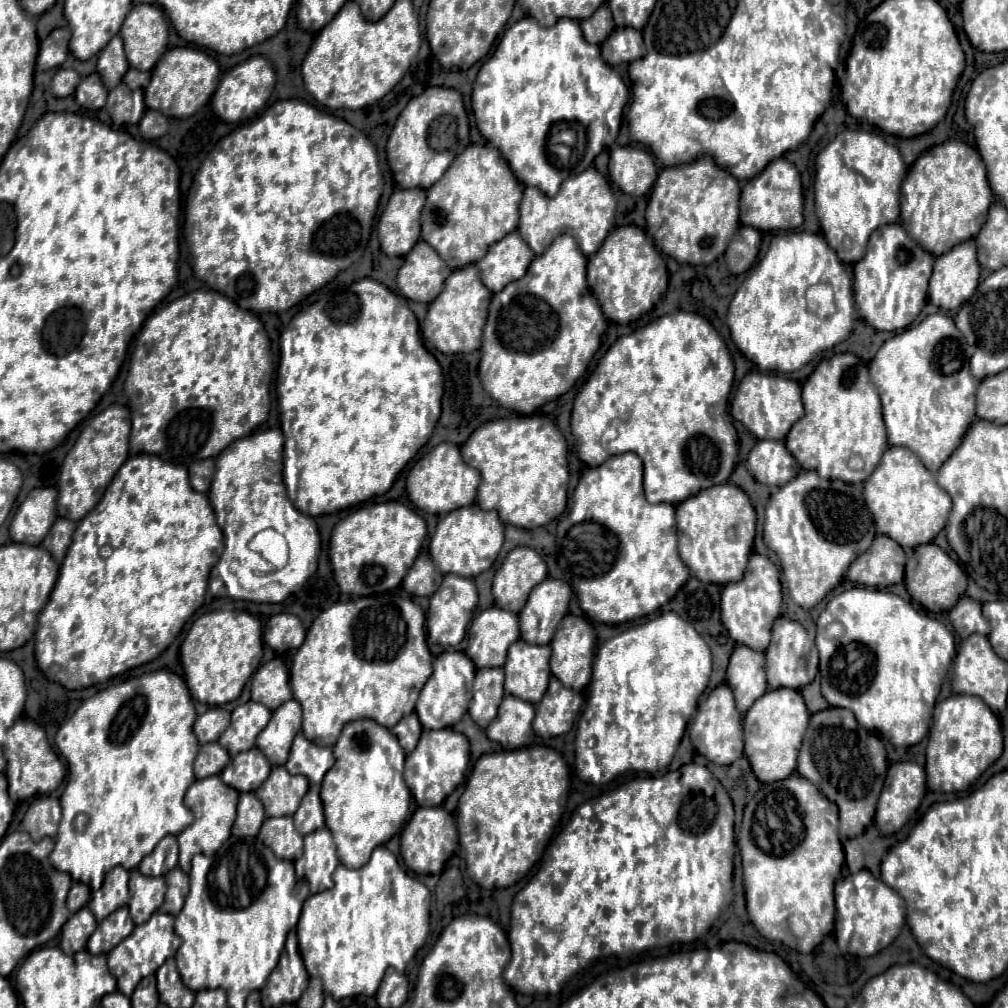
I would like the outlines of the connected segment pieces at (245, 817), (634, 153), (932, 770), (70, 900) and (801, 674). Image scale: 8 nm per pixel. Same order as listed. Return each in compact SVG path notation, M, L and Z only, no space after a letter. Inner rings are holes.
M255 793L241 795L237 805L237 819L233 823L235 837L255 837L265 821L265 811Z
M615 147L610 152L611 181L629 195L647 195L657 179L657 167L649 151L635 147Z
M951 695L935 705L927 743L927 787L953 793L967 789L1003 753L1003 733L997 715L973 695Z
M74 882L69 895L67 895L67 907L69 907L69 911L73 914L75 911L79 911L79 907L85 907L89 903L89 897L91 897L89 885Z
M779 617L773 625L773 639L771 639L771 645L769 645L767 651L765 651L765 655L767 655L767 683L769 683L769 689L779 689L779 687L801 689L815 679L817 665L819 665L817 647L815 647L815 641L809 639L809 635L807 635L807 631L801 623Z

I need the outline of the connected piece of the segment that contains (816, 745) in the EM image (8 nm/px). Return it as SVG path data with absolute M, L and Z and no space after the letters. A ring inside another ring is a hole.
M831 707L819 711L811 715L809 729L799 753L797 773L807 779L813 779L813 767L819 773L817 787L829 801L837 803L839 807L839 831L845 837L857 837L859 833L863 833L873 819L875 803L885 783L883 779L887 773L887 755L883 741L873 733L863 731L855 715L847 709ZM805 755L811 757L811 763L807 763Z

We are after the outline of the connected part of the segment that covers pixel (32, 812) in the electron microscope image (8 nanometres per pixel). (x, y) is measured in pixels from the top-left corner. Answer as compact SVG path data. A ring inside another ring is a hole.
M47 795L47 797L36 798L29 811L23 819L23 831L31 835L31 839L39 841L43 837L55 837L61 820L62 809L58 798Z

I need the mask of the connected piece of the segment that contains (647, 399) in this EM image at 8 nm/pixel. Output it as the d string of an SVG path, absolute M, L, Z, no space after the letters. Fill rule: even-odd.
M675 311L669 315L659 317L657 321L645 325L643 329L637 329L629 335L619 337L611 349L601 357L601 361L597 363L595 371L591 373L591 377L587 379L585 387L577 393L579 395L579 403L573 403L573 415L571 415L571 431L579 443L579 459L583 463L587 463L588 467L599 467L603 461L607 461L611 455L617 453L625 453L625 451L635 451L645 467L645 497L649 503L681 503L683 499L689 499L691 495L697 495L701 489L725 483L737 464L738 440L737 431L733 427L733 420L728 410L729 393L733 387L733 361L731 355L727 351L725 341L721 339L721 335L715 331L715 327L701 315L697 313L687 313L687 311Z

